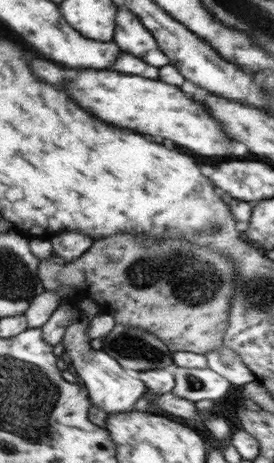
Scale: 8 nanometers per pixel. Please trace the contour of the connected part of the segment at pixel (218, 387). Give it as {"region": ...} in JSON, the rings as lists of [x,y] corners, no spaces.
{"region":[[[174,367],[173,371],[176,385],[172,392],[194,402],[221,399],[231,389],[231,381],[209,367]]]}

